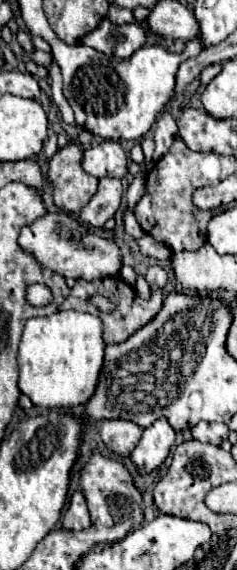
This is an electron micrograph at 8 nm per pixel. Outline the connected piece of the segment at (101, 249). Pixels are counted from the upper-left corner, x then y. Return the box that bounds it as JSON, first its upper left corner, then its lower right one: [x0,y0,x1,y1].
[19,211,121,279]

